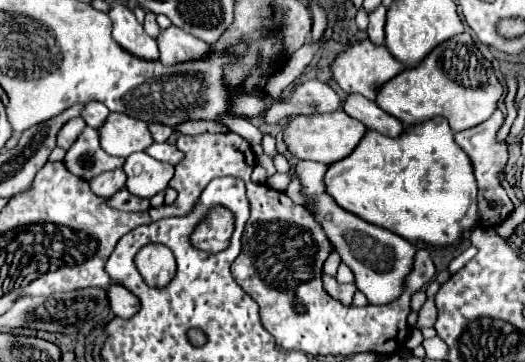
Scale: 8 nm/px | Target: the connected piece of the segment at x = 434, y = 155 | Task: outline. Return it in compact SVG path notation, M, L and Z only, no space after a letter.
M431 118L429 122L411 126L399 138L369 130L353 154L329 166L325 184L341 208L399 234L411 244L421 240L431 248L455 246L467 230L480 225L477 200L473 196L478 190L473 164L453 140L445 118Z

